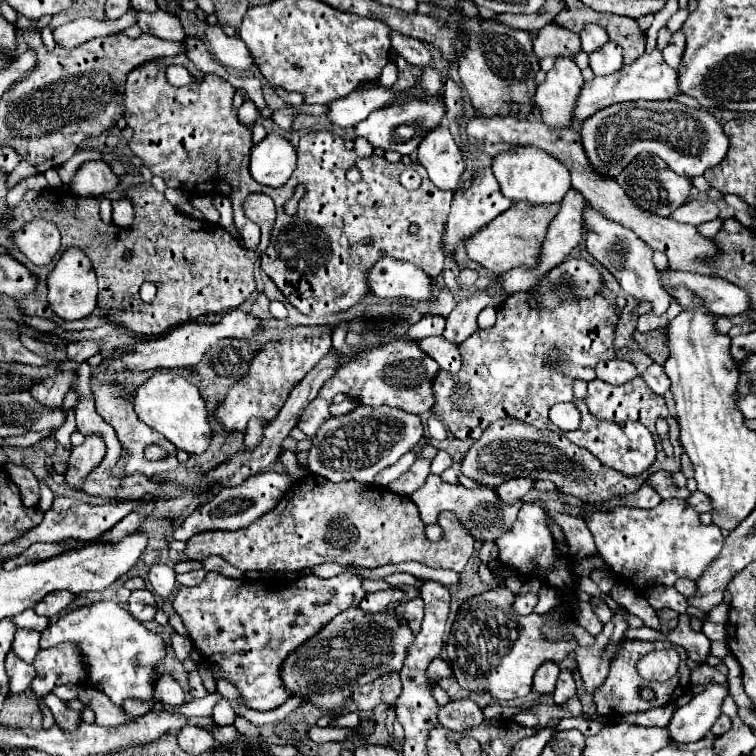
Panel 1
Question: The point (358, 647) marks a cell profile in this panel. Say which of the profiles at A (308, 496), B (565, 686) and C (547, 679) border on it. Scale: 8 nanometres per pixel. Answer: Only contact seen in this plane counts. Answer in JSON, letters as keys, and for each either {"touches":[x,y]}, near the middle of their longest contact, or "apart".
{"A":"apart","B":"apart","C":"apart"}

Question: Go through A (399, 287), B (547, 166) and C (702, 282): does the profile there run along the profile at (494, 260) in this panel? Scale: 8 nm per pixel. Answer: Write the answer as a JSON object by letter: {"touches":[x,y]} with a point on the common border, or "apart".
{"A":"apart","B":{"touches":[535,205]},"C":"apart"}

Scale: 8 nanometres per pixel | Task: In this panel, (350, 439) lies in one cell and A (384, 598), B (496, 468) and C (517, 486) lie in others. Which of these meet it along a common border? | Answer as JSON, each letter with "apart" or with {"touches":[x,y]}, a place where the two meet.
{"A":"apart","B":"apart","C":"apart"}

